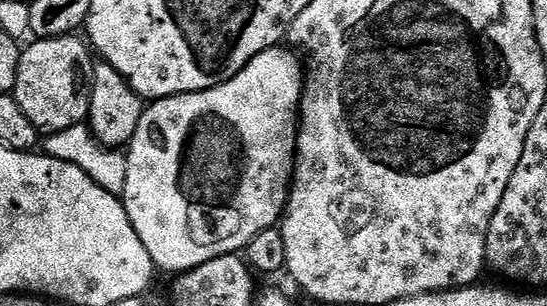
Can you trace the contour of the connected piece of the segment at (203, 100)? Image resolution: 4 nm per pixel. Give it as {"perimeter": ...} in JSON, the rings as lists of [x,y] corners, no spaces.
{"perimeter":[[[272,48],[261,52],[244,70],[237,72],[237,76],[233,76],[225,84],[204,90],[202,94],[178,94],[172,98],[156,98],[144,109],[141,124],[137,124],[137,132],[125,150],[127,175],[121,201],[137,236],[141,236],[141,244],[145,244],[145,252],[149,252],[156,271],[163,273],[164,270],[165,273],[171,274],[170,276],[178,276],[214,258],[242,251],[249,244],[249,240],[257,236],[257,232],[275,226],[282,219],[283,211],[287,208],[291,180],[295,176],[295,145],[299,139],[305,81],[305,70],[300,59],[290,49],[283,49]]]}

